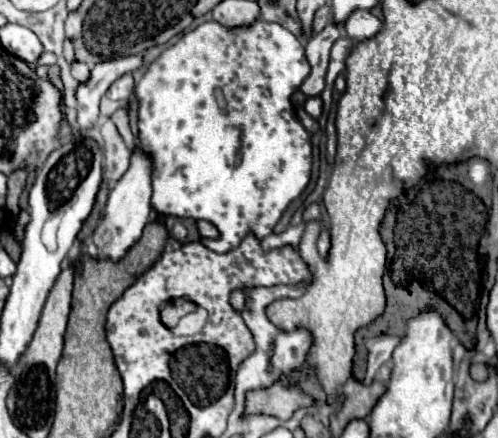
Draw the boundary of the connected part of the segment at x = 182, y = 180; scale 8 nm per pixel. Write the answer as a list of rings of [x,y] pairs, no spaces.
[[[258,19],[256,23],[248,27],[238,27],[238,29],[226,29],[218,25],[216,21],[202,23],[194,31],[186,33],[176,45],[168,47],[162,51],[162,55],[148,67],[146,75],[142,81],[136,85],[136,95],[140,101],[140,111],[138,111],[138,127],[140,127],[140,147],[152,153],[154,157],[154,173],[152,173],[152,207],[162,213],[162,215],[174,215],[174,217],[192,217],[192,219],[204,219],[210,221],[220,236],[218,239],[201,239],[201,242],[208,249],[216,253],[228,253],[230,249],[236,249],[242,239],[252,233],[256,239],[264,239],[272,233],[274,225],[286,211],[286,207],[306,189],[310,181],[310,167],[312,167],[312,139],[310,133],[302,127],[302,123],[296,119],[290,95],[300,89],[302,81],[310,75],[310,65],[304,55],[304,43],[298,41],[296,35],[292,35],[288,29],[284,29],[278,23],[266,23]]]

